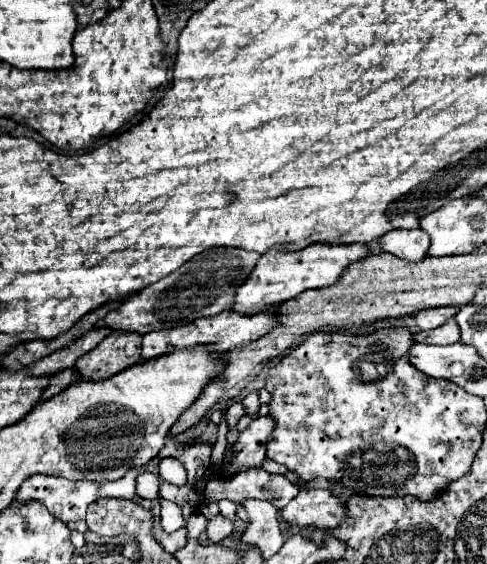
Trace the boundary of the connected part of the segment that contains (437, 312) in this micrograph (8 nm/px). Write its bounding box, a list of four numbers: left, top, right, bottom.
[409,307,457,331]

